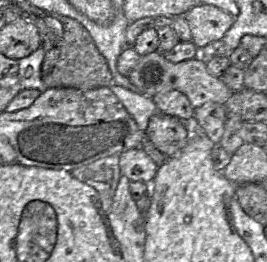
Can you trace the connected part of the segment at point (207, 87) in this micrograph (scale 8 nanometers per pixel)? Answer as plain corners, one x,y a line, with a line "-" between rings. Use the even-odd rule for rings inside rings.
158,50
141,56
134,69
128,75
128,79
139,93
149,97
169,90
180,91
187,96
194,109
207,102
224,105
233,93
221,78
214,77
207,71
206,63
196,58
172,63
165,59

